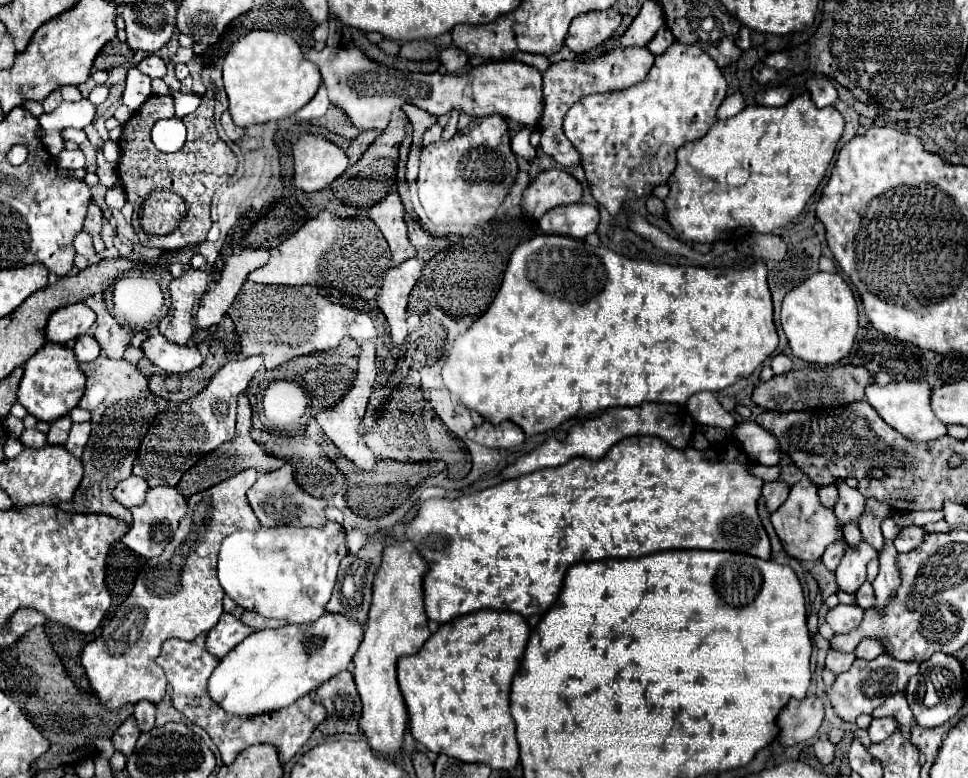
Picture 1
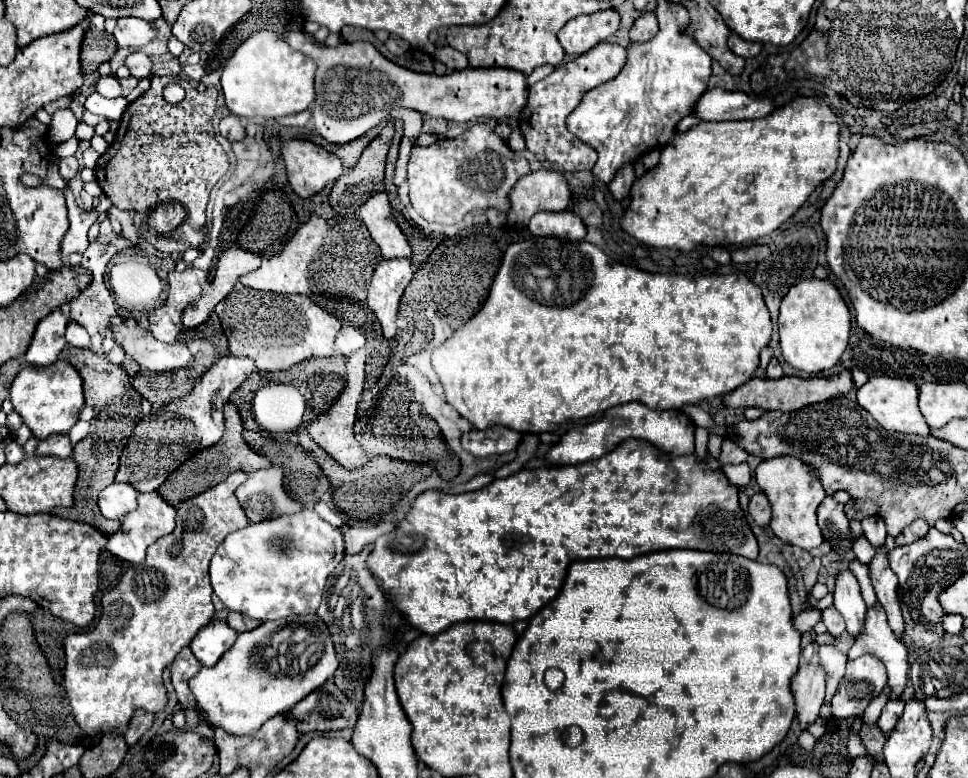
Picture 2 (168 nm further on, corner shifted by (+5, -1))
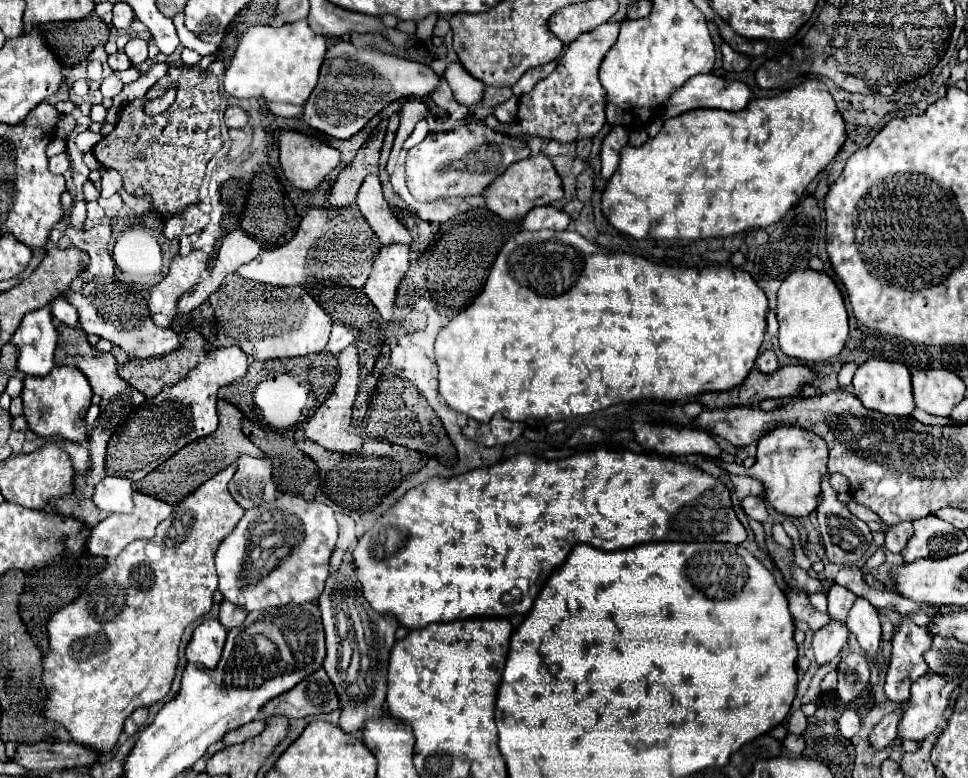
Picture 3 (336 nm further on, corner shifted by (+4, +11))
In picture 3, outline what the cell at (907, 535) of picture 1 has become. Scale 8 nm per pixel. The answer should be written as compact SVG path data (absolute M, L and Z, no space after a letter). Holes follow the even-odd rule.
M904 522L904 524L896 524L886 532L886 548L890 552L902 552L906 546L906 540L914 534L912 530L912 522Z

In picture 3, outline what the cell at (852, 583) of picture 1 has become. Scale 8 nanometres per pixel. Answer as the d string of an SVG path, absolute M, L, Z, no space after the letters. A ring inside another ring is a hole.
M866 598L856 600L856 604L852 606L852 610L846 618L846 626L850 628L852 634L856 634L858 644L862 646L864 654L870 660L876 660L880 656L882 630L880 630L878 612Z

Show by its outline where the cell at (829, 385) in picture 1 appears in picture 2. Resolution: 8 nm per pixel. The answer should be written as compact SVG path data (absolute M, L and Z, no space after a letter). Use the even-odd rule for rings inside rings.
M843 370L835 376L815 376L815 378L801 378L801 376L783 376L779 380L771 378L753 378L747 384L739 386L737 390L729 392L723 398L723 404L727 408L761 408L761 410L783 410L783 412L793 412L809 404L819 404L827 402L835 396L845 396L855 388L851 380L851 372Z

